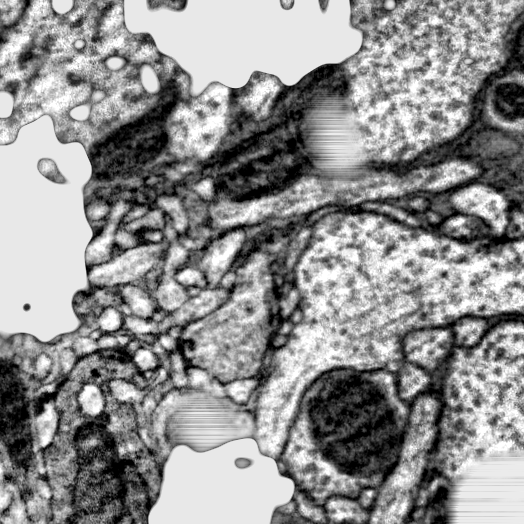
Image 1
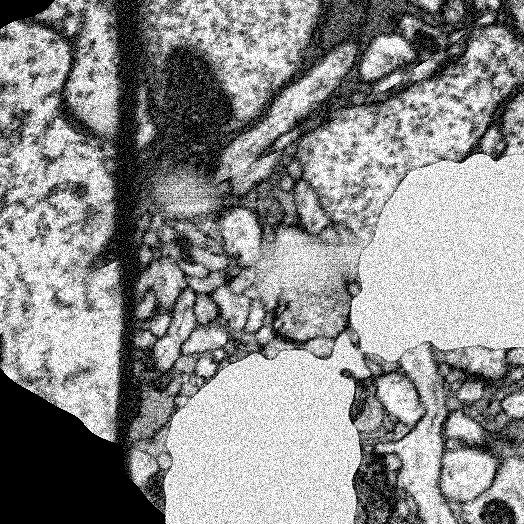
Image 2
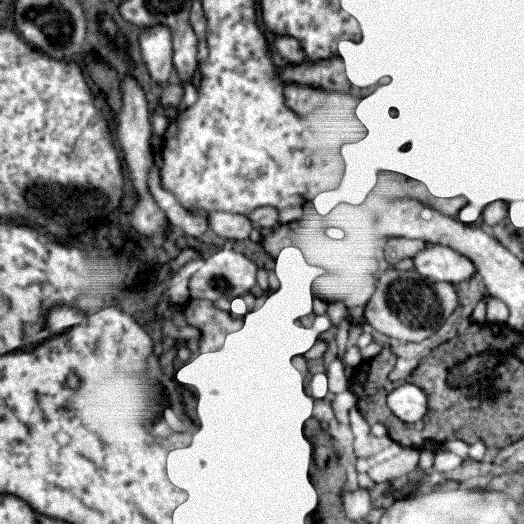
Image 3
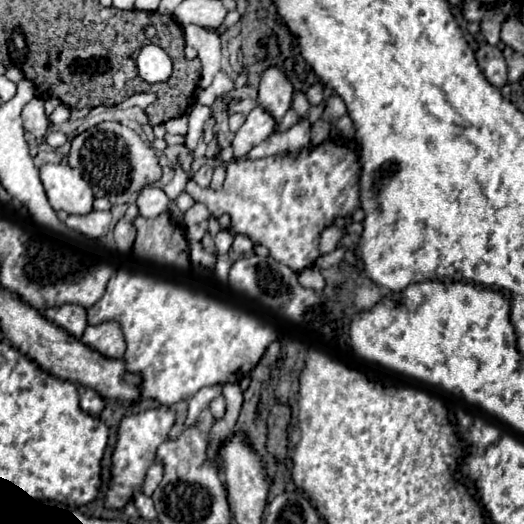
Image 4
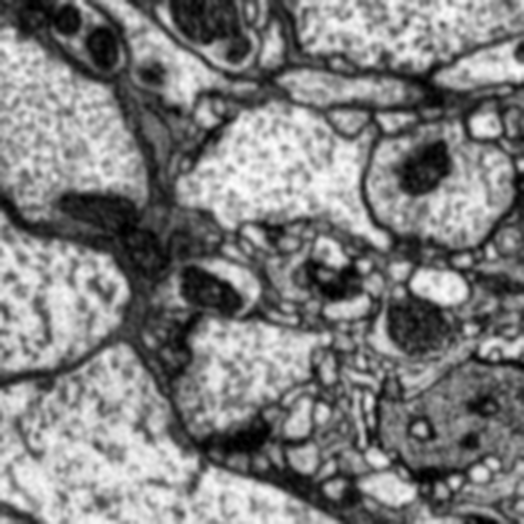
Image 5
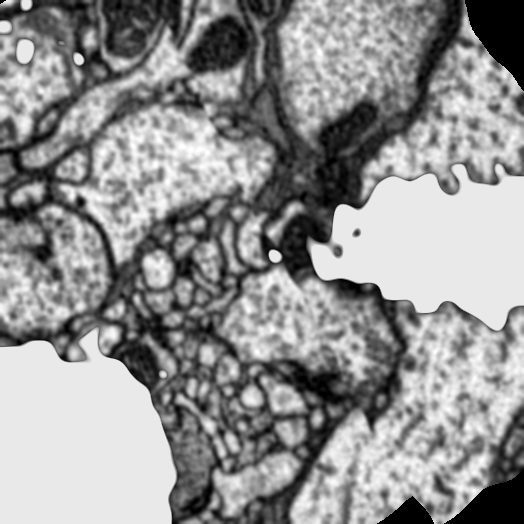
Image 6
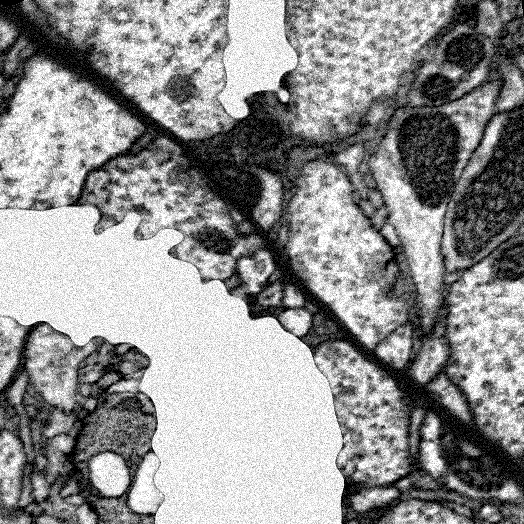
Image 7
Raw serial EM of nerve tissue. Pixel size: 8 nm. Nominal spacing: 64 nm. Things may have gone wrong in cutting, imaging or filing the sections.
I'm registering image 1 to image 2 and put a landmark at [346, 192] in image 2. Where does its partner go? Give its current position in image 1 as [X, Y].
[327, 277]

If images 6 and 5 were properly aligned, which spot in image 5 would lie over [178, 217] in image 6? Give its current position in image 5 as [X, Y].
[288, 222]

